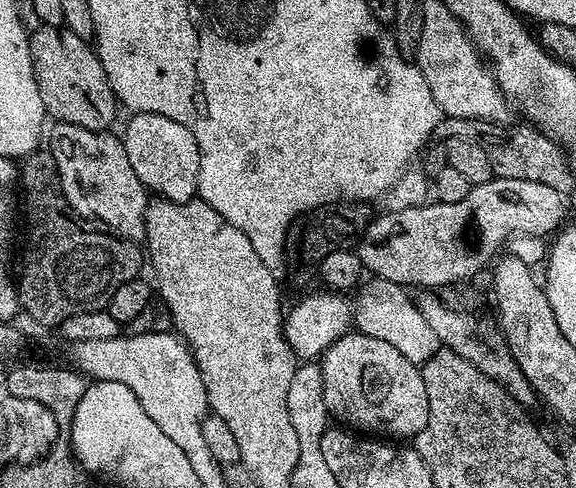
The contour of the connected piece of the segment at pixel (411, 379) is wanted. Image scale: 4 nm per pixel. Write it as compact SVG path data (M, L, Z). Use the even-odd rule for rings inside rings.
M356 330L338 336L322 352L319 369L325 382L325 406L340 425L363 434L374 434L379 438L407 436L413 438L429 422L429 394L425 394L425 378L420 365L409 362L400 350L395 350L380 338L367 337Z

